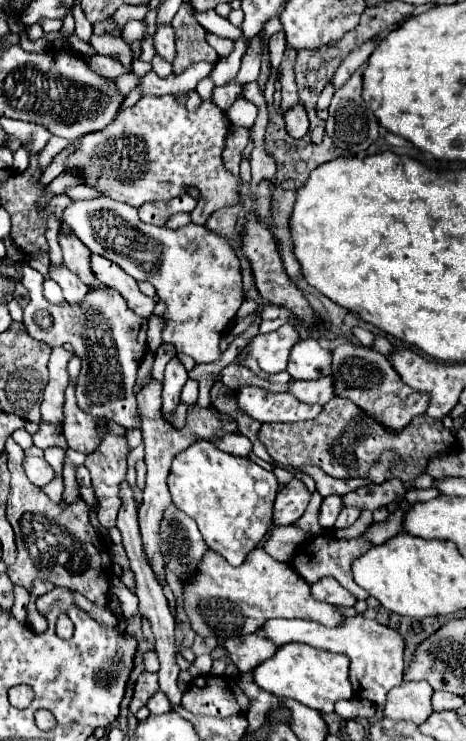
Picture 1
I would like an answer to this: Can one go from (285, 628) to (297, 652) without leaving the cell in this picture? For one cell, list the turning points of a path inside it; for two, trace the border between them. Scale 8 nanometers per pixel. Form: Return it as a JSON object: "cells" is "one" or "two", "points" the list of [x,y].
{"cells":"two","points":[[278,647],[296,642],[310,645],[310,647],[315,647],[316,649],[324,649],[324,651],[346,655],[350,660],[349,680],[355,696]]}

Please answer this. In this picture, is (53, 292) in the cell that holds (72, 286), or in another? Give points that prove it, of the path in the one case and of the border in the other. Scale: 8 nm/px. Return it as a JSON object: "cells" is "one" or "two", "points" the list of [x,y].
{"cells":"two","points":[[50,279],[53,279],[62,288],[65,302]]}

